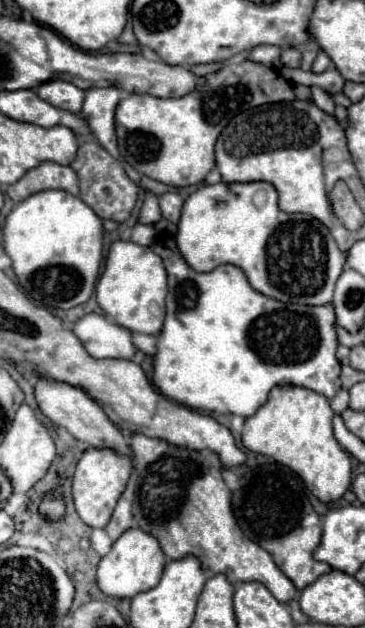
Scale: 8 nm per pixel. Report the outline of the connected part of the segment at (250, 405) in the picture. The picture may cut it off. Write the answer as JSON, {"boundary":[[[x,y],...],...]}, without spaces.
{"boundary":[[[160,237],[154,245],[152,251],[158,253],[164,261],[164,267],[168,271],[168,297],[166,297],[166,319],[164,319],[164,327],[158,335],[158,353],[154,357],[154,383],[156,387],[170,399],[190,407],[190,409],[202,409],[202,411],[218,411],[218,413],[232,413],[232,415],[240,415],[240,417],[252,417],[258,407],[262,403],[266,403],[268,393],[278,387],[278,385],[296,385],[296,387],[306,387],[310,391],[316,391],[320,395],[324,395],[326,399],[332,399],[338,391],[340,391],[340,361],[336,359],[336,349],[340,345],[338,341],[338,333],[336,333],[336,313],[334,313],[334,305],[296,305],[296,303],[282,303],[276,301],[272,297],[266,297],[262,293],[258,293],[246,279],[244,271],[236,265],[220,265],[216,267],[212,273],[198,273],[194,271],[184,257],[180,255],[174,237]]]}

